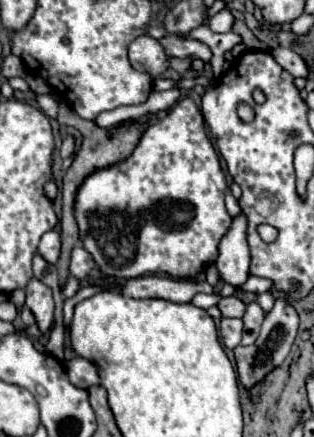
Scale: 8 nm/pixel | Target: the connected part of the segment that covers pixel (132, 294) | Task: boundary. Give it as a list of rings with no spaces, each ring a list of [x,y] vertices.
[[[141,276],[125,280],[121,294],[129,298],[163,298],[169,302],[191,302],[197,292],[211,294],[213,288],[207,282],[173,280],[169,276]]]

